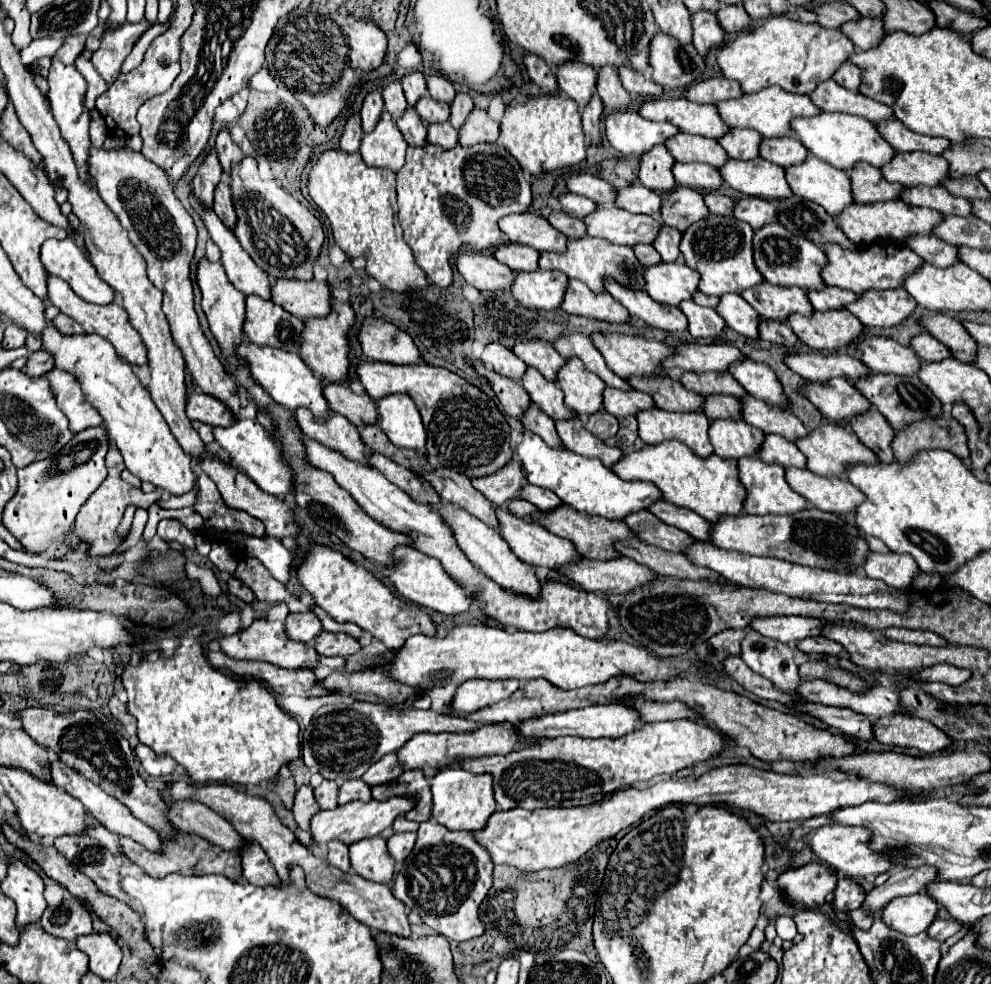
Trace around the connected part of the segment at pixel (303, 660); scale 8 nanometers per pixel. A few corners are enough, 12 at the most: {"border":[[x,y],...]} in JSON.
{"border":[[256,619],[220,637],[228,657],[284,669],[318,667],[314,647],[292,641],[280,621]]}

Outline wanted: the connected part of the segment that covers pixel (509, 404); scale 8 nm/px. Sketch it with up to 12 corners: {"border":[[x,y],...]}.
{"border":[[478,361],[474,367],[488,379],[506,415],[520,421],[530,397],[516,381],[494,373]]}

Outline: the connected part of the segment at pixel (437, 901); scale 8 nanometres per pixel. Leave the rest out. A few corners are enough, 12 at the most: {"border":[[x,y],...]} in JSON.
{"border":[[424,821],[392,893],[436,933],[484,933],[492,859]]}

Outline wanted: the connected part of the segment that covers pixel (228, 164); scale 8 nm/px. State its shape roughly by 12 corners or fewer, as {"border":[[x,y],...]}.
{"border":[[222,129],[216,137],[216,153],[224,175],[232,163],[244,159],[240,147]]}

